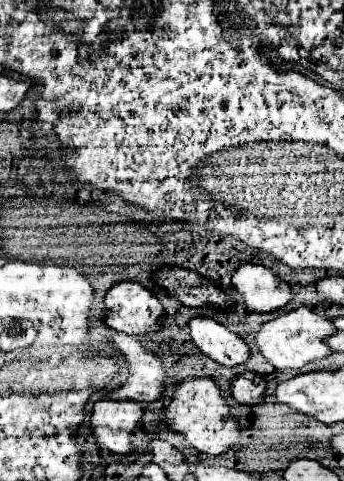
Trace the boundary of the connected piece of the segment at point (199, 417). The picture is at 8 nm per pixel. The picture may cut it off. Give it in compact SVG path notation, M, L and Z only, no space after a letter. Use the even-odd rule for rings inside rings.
M190 379L190 381L180 383L176 387L176 399L172 399L170 407L164 409L162 415L168 417L168 421L164 423L166 429L186 437L186 441L198 447L198 451L202 453L222 455L234 449L240 441L240 427L232 419L228 403L224 395L220 393L220 387L212 379ZM228 419L230 419L230 425L226 425Z

